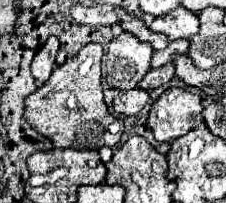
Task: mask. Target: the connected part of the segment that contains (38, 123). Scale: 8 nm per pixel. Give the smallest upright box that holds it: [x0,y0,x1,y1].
[24,43,124,149]

